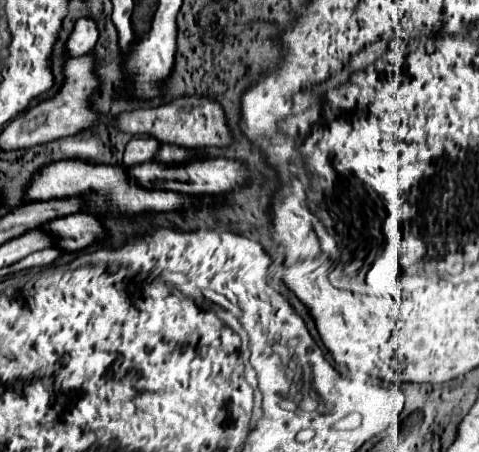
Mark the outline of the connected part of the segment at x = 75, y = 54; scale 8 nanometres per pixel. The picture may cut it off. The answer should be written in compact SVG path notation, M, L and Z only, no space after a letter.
M89 18L77 20L69 40L63 46L65 56L67 58L79 58L79 56L91 54L95 44L97 44L97 38L99 38L99 32L97 32L97 26L93 20L89 20Z

